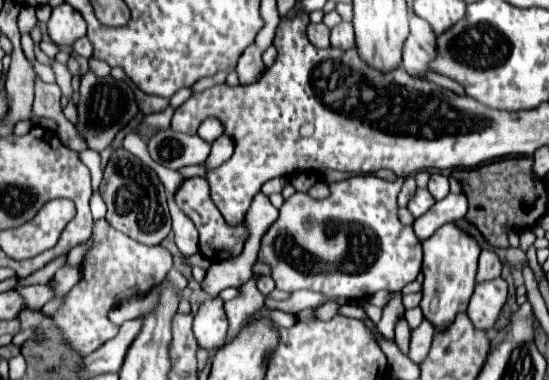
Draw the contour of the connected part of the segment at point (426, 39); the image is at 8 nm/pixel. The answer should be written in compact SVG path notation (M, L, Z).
M411 16L411 34L405 42L403 70L411 78L423 78L429 72L429 64L437 58L437 36L433 28L419 16Z

